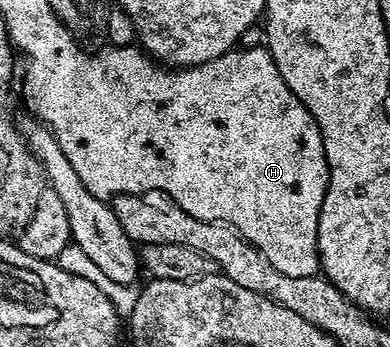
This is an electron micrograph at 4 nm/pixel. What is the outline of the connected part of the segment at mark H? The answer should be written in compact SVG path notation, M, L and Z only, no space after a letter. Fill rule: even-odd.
M127 45L125 54L109 54L109 66L105 66L105 70L109 70L105 78L89 78L89 82L93 82L97 90L81 90L81 78L73 78L73 82L57 82L53 90L45 90L45 86L41 86L41 98L49 98L49 102L45 102L45 106L41 106L41 102L35 104L41 110L41 114L45 114L43 124L49 126L56 136L56 142L62 148L63 154L71 161L71 168L75 168L79 180L83 181L83 186L93 196L107 200L119 194L144 194L160 190L162 194L174 198L179 208L191 212L191 216L199 220L223 222L232 226L250 244L258 246L263 256L267 256L267 260L271 260L271 264L275 264L275 268L279 268L279 272L284 272L286 276L311 276L318 273L317 229L323 196L329 183L329 165L325 159L321 133L311 112L307 111L303 114L301 110L304 105L300 103L295 104L299 114L283 114L283 110L287 110L287 106L293 104L297 97L295 92L291 92L291 88L287 88L283 76L275 72L275 60L269 49L264 45L234 48L223 56L215 60L207 60L198 66L158 68L154 59L144 50Z

